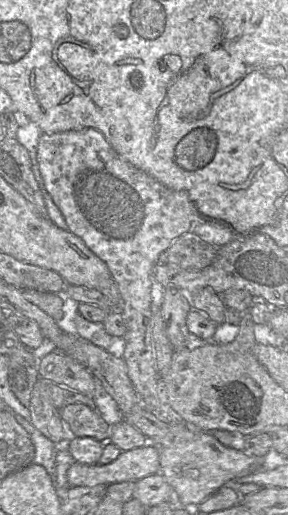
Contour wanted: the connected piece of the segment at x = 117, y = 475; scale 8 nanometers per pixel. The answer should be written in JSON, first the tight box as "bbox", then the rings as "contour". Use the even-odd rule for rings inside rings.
{"bbox":[67,443,159,487],"contour":[[[153,443],[143,447],[121,451],[120,455],[108,464],[83,464],[75,462],[67,472],[70,487],[96,486],[121,483],[125,481],[136,482],[146,476],[159,472],[159,449]]]}

